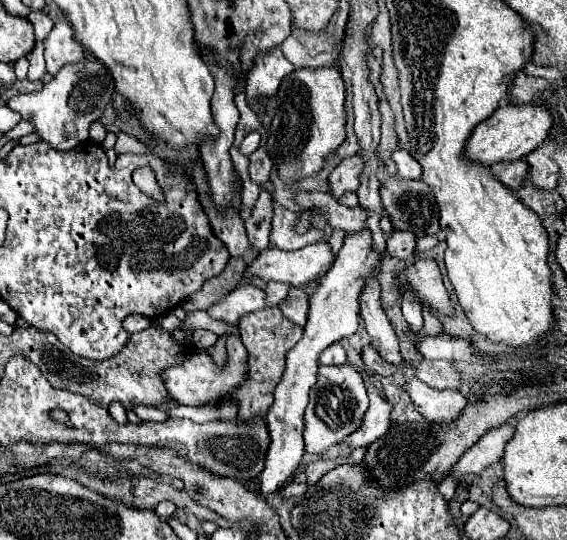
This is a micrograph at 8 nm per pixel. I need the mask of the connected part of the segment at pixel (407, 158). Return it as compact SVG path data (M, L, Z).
M397 149L393 153L393 161L397 163L399 177L403 177L403 179L421 179L421 175L423 175L421 165L405 149Z

